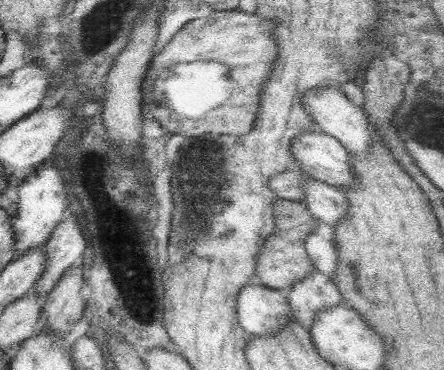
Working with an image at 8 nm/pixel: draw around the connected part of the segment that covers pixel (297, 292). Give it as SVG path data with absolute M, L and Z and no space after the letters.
M311 269L308 275L283 291L288 309L299 326L309 331L319 309L341 304L336 286L328 276Z

